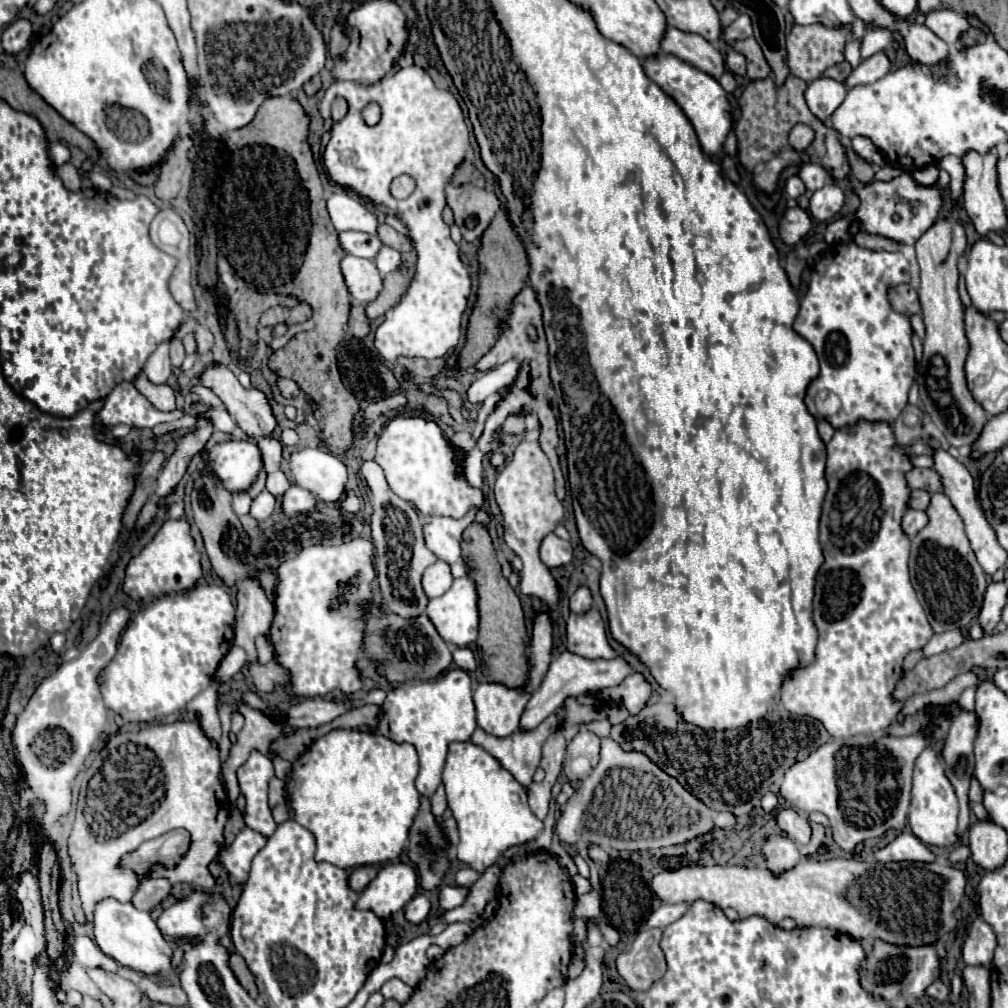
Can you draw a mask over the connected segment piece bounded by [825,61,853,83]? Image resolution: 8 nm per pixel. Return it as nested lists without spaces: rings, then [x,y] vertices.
[[[843,61],[843,63],[839,63],[839,65],[833,65],[833,67],[829,67],[827,71],[825,71],[825,75],[827,77],[831,77],[831,79],[835,79],[835,81],[845,81],[845,77],[847,77],[847,73],[851,73],[853,71],[853,67],[847,63],[847,61]]]

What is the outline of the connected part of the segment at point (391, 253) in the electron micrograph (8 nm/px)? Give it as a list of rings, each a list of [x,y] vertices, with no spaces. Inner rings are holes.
[[[381,247],[373,261],[381,273],[391,273],[401,265],[399,253],[395,253],[395,249],[387,249],[387,247]]]

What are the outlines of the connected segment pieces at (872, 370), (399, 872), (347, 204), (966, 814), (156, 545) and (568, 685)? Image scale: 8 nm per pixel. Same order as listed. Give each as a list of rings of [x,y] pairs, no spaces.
[[[853,241],[827,247],[819,259],[819,269],[817,269],[817,263],[813,267],[809,289],[801,301],[793,329],[813,345],[819,357],[819,367],[821,367],[819,375],[807,387],[805,405],[811,413],[815,413],[815,397],[818,393],[834,393],[841,397],[839,413],[829,419],[829,423],[835,429],[853,427],[859,419],[865,419],[871,423],[877,423],[877,421],[889,423],[889,421],[895,421],[897,415],[907,405],[907,395],[913,385],[913,373],[915,373],[911,325],[909,325],[909,319],[899,317],[899,313],[895,313],[887,301],[887,287],[893,287],[899,283],[909,283],[907,259],[903,257],[903,253],[869,251],[869,249],[857,247]]]
[[[391,863],[385,865],[361,891],[355,907],[373,911],[379,919],[387,921],[393,913],[403,909],[403,905],[417,893],[417,887],[419,879],[409,863]]]
[[[333,193],[327,199],[327,213],[337,231],[375,233],[379,225],[375,215],[351,193]]]
[[[959,711],[951,719],[949,735],[941,749],[941,759],[945,763],[945,775],[949,783],[953,785],[961,811],[959,811],[959,831],[961,835],[969,829],[971,823],[971,809],[969,809],[969,783],[973,779],[975,771],[975,759],[973,759],[973,741],[977,737],[977,717],[975,713]]]
[[[187,517],[167,519],[155,533],[151,543],[147,543],[137,557],[129,559],[125,567],[123,593],[129,595],[133,601],[141,603],[159,595],[189,591],[201,579],[201,575],[201,557],[195,547],[195,539],[191,535],[191,525],[187,523]]]
[[[563,651],[561,655],[557,655],[551,665],[549,665],[549,671],[541,683],[541,687],[531,695],[525,711],[523,711],[523,717],[521,717],[521,729],[523,731],[531,731],[535,729],[543,719],[547,719],[551,713],[555,713],[561,703],[571,697],[571,695],[581,695],[581,693],[587,693],[587,691],[595,691],[595,689],[605,689],[605,687],[615,687],[619,685],[627,675],[631,673],[631,667],[627,665],[627,661],[623,657],[615,657],[615,659],[585,659],[585,657],[579,657],[579,655],[573,655],[569,651]]]

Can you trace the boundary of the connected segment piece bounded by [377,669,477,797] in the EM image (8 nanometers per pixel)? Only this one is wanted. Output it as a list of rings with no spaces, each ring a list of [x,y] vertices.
[[[449,669],[435,681],[395,687],[387,693],[381,709],[383,715],[377,727],[379,733],[395,743],[409,743],[415,747],[419,755],[419,773],[415,779],[415,787],[421,795],[431,797],[441,785],[441,771],[445,765],[449,743],[467,741],[477,727],[473,685],[469,675],[463,669]]]

